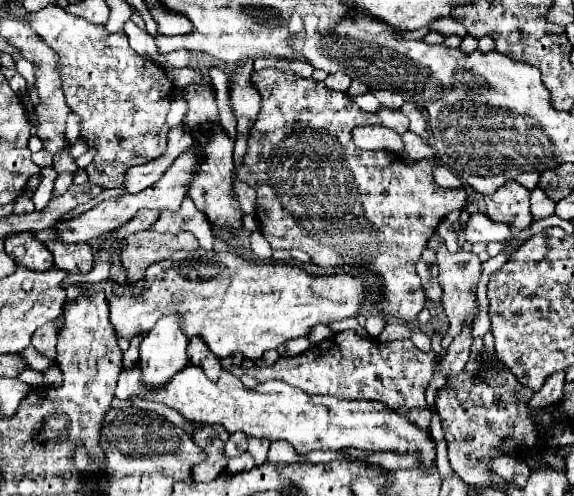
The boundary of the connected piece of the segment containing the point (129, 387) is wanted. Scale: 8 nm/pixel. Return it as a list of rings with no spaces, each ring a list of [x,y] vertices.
[[[139,364],[133,368],[121,368],[115,396],[129,400],[139,396],[149,402],[163,402],[179,410],[187,420],[201,424],[221,424],[227,432],[245,432],[247,436],[265,436],[269,440],[287,440],[297,454],[313,450],[371,450],[371,452],[397,452],[397,454],[419,454],[419,464],[425,474],[435,468],[437,442],[429,430],[419,428],[399,412],[391,412],[387,404],[377,400],[339,400],[333,396],[309,396],[299,388],[285,382],[271,380],[259,384],[259,388],[243,388],[241,380],[229,372],[221,372],[219,380],[213,382],[201,368],[189,364],[183,372],[171,378],[167,388],[159,392],[143,392],[143,380]]]

